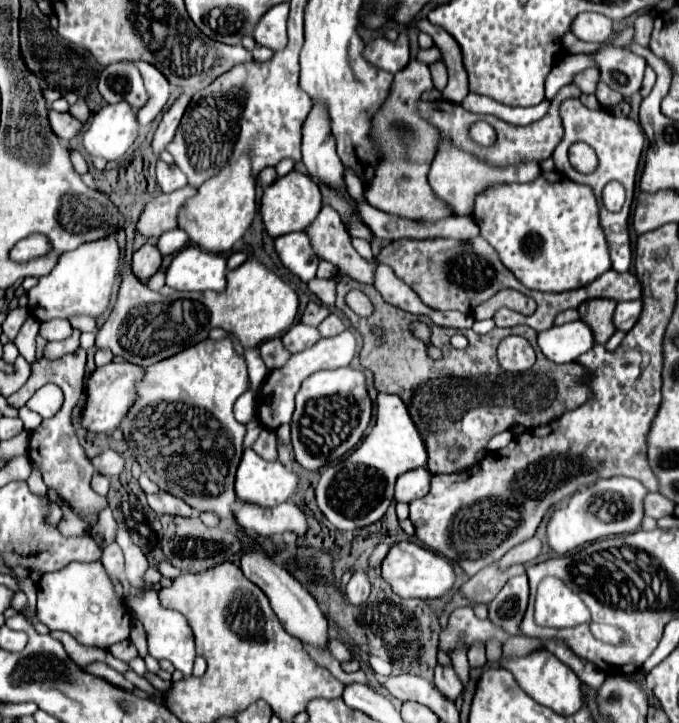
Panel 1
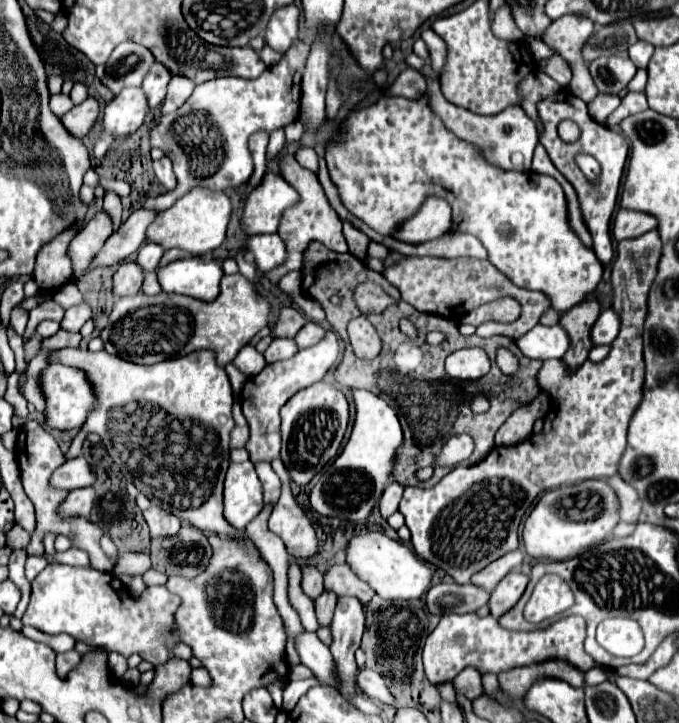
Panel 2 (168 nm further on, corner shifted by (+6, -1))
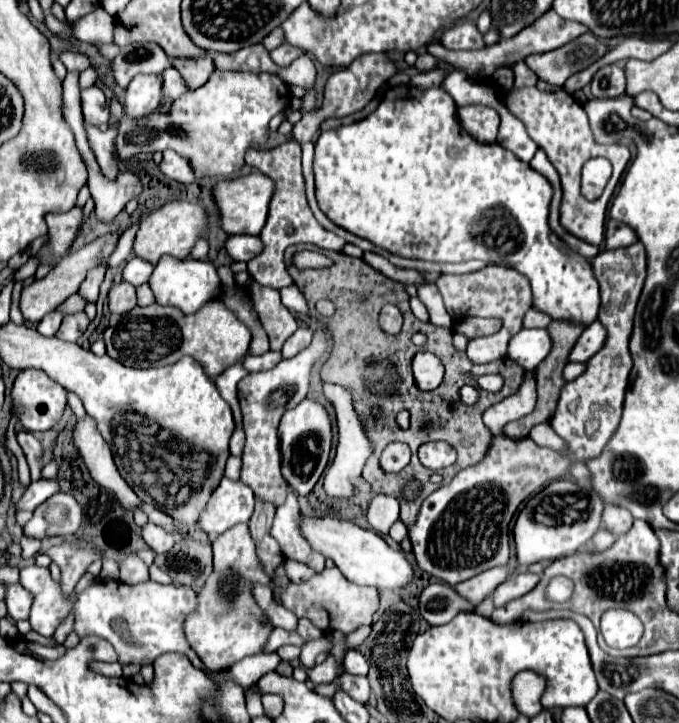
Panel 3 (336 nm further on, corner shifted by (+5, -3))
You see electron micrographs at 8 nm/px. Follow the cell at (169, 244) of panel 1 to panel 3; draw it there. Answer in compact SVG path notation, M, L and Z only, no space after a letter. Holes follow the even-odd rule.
M135 257L135 259L127 261L127 265L123 269L123 281L131 283L133 287L139 287L139 285L149 281L151 273L153 273L153 265L143 261L143 259L139 259L139 257Z

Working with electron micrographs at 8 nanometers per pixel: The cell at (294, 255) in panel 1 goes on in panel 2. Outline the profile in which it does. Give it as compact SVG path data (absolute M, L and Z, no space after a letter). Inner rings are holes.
M252 235L248 237L248 249L256 259L256 265L266 273L286 263L288 251L280 235Z

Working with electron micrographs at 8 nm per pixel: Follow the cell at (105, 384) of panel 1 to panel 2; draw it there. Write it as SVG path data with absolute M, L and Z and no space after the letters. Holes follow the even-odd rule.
M54 363L54 365L46 367L46 371L44 371L44 395L48 399L46 423L50 427L62 429L62 431L82 429L88 415L96 409L96 403L98 403L96 393L94 393L94 385L86 377L86 373L82 369L60 365L60 363Z

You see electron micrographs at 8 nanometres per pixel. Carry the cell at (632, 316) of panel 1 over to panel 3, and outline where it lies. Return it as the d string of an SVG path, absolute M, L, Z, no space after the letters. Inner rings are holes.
M595 321L581 333L581 341L577 341L569 353L569 361L585 363L589 357L593 357L601 349L603 343L605 343L605 329L601 327L599 321Z

